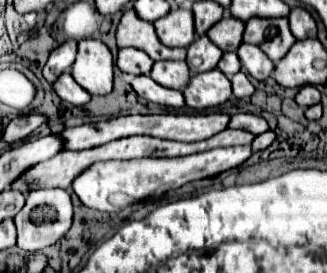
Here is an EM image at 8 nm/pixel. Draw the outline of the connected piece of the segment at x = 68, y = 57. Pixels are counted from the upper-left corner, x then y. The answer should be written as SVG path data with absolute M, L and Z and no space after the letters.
M69 39L63 45L59 45L57 49L53 49L51 57L43 69L43 77L49 83L53 83L61 73L69 71L69 67L75 61L75 53L77 53L77 41L73 41L73 39Z

